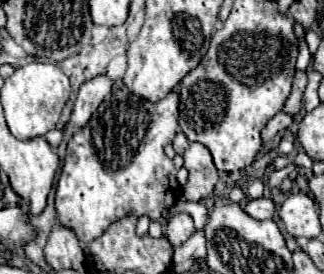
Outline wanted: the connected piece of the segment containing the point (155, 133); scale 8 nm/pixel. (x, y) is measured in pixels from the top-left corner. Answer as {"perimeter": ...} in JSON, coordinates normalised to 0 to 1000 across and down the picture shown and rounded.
{"perimeter":[[[361,296],[275,449],[231,478],[207,522],[207,573],[170,704],[170,763],[176,799],[213,821],[250,887],[312,865],[349,807],[398,770],[491,807],[497,777],[540,741],[559,675],[540,646],[546,617],[503,544],[540,507],[552,442],[546,391],[546,332],[466,376],[410,347],[380,296]]]}

